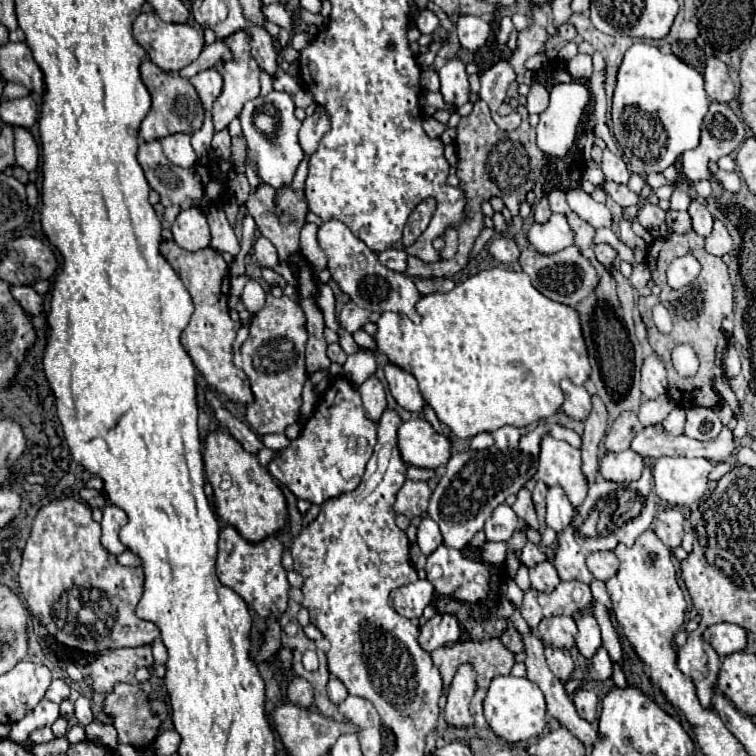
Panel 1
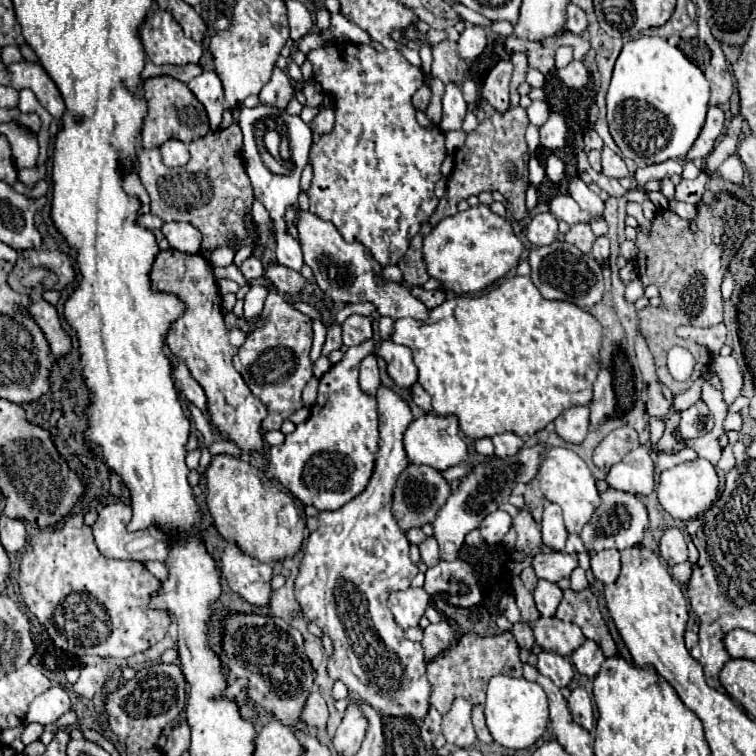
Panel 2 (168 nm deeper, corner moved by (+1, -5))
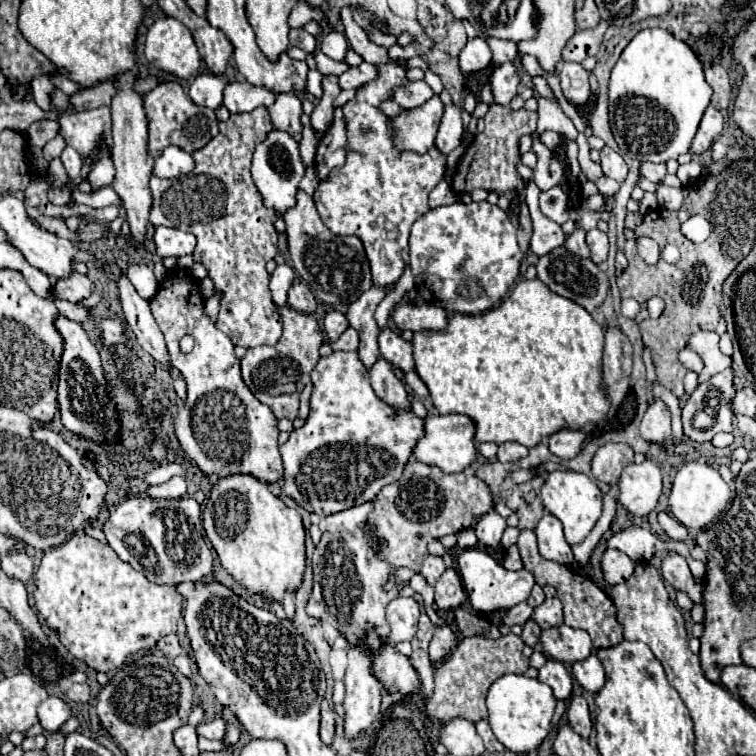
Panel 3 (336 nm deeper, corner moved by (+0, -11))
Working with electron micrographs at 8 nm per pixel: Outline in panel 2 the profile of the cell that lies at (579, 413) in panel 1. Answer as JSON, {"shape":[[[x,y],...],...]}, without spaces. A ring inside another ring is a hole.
{"shape":[[[574,405],[570,409],[566,409],[560,417],[556,417],[554,421],[554,431],[570,443],[582,443],[586,433],[588,433],[588,425],[590,425],[590,411],[586,405]]]}

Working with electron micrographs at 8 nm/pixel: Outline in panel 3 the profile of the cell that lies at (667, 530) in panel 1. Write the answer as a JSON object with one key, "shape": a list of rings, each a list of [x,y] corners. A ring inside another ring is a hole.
{"shape":[[[673,553],[673,555],[665,557],[661,575],[665,577],[665,581],[671,583],[671,587],[675,587],[677,591],[687,593],[687,597],[693,603],[701,603],[703,601],[703,583],[693,579],[687,561],[681,555]]]}

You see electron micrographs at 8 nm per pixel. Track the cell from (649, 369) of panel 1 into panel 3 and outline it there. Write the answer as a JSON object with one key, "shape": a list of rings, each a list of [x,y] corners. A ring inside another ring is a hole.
{"shape":[[[653,401],[641,421],[641,437],[649,443],[661,443],[671,435],[671,413],[663,401]]]}

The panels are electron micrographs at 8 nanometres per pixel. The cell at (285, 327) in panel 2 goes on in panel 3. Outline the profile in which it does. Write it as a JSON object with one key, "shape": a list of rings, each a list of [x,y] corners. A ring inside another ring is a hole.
{"shape":[[[279,307],[283,319],[283,335],[273,347],[253,347],[241,359],[241,373],[251,393],[271,407],[277,419],[295,419],[299,409],[299,395],[307,383],[311,383],[311,369],[319,359],[319,347],[323,343],[323,331],[313,315],[293,311],[291,307]]]}

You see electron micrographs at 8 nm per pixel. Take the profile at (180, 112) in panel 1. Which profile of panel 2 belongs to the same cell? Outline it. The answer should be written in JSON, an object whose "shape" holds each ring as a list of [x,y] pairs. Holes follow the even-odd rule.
{"shape":[[[160,75],[160,77],[146,79],[142,85],[142,91],[148,103],[148,115],[142,127],[142,147],[146,149],[160,147],[168,139],[180,139],[184,143],[192,143],[210,131],[206,111],[202,103],[194,97],[194,93],[188,89],[186,83],[176,81],[174,77]]]}

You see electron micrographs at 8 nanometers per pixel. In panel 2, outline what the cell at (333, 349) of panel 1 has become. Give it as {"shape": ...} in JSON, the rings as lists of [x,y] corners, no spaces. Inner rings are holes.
{"shape":[[[330,327],[328,333],[326,333],[326,343],[324,343],[324,349],[322,349],[322,355],[328,357],[332,351],[336,349],[342,349],[342,335],[340,335],[340,327]]]}

